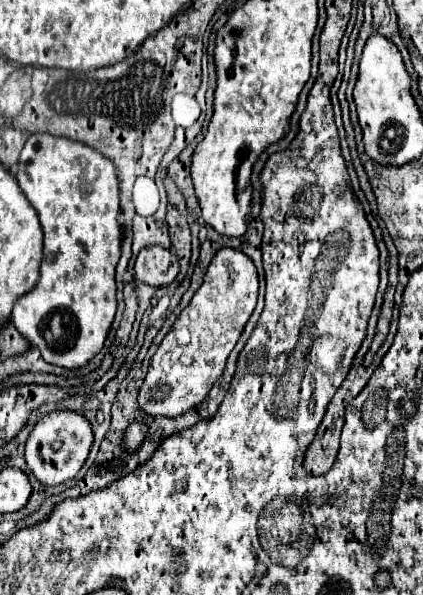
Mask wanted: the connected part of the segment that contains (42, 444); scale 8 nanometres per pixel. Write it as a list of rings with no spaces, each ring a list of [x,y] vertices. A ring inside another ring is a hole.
[[[54,411],[38,421],[26,441],[26,463],[42,485],[60,485],[76,477],[90,453],[90,445],[92,427],[82,415],[72,411]]]

